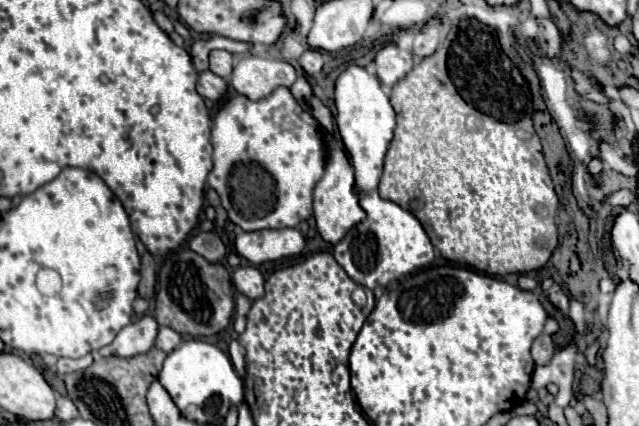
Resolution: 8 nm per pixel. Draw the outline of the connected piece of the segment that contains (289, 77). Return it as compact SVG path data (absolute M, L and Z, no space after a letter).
M244 56L234 66L230 86L250 100L262 100L278 86L290 88L294 80L296 70L284 60Z

